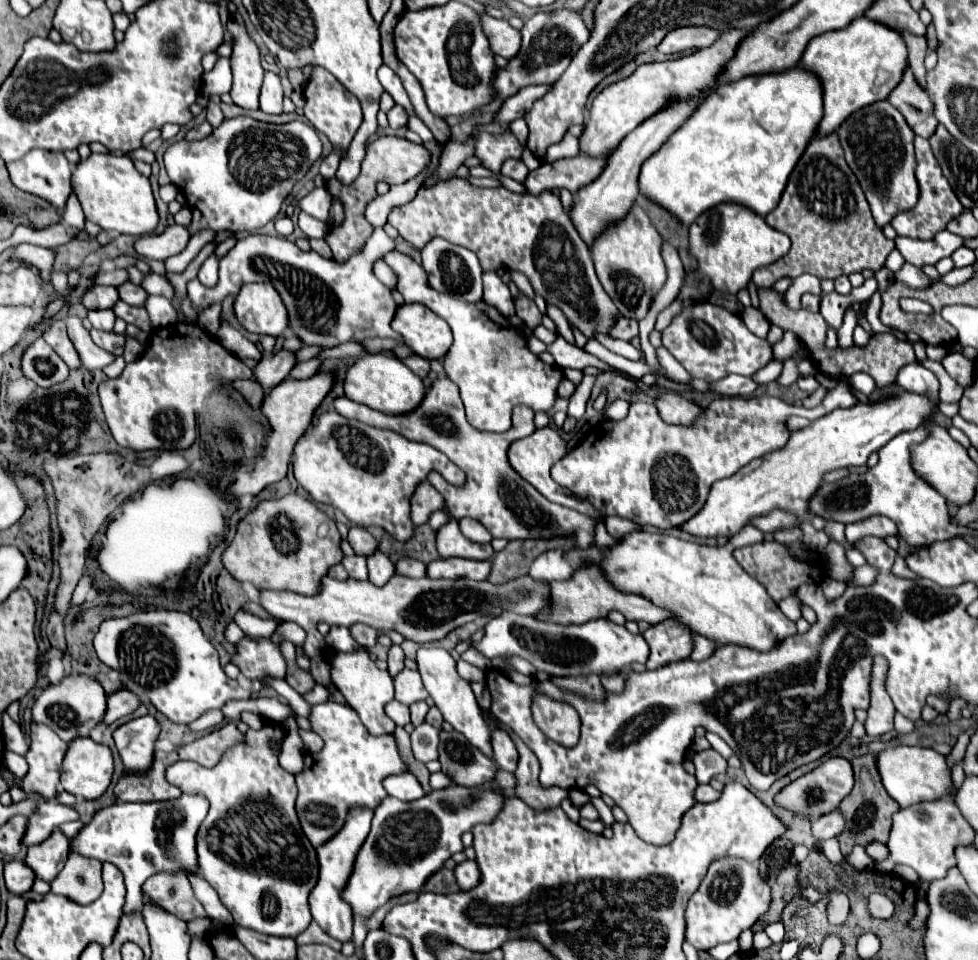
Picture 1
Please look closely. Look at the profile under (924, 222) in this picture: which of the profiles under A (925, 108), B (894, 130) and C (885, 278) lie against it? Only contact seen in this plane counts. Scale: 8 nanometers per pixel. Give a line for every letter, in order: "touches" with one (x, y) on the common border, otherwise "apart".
A: touches (921, 136)
B: touches (917, 181)
C: apart

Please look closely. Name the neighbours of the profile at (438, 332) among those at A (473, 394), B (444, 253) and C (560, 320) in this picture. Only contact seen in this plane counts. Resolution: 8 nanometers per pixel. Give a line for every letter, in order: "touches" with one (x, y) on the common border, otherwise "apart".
A: touches (439, 317)
B: apart
C: apart

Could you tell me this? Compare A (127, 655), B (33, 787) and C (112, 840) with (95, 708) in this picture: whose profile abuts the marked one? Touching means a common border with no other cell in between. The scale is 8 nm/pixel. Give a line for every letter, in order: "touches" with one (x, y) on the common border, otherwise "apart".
A: apart
B: touches (51, 729)
C: apart

